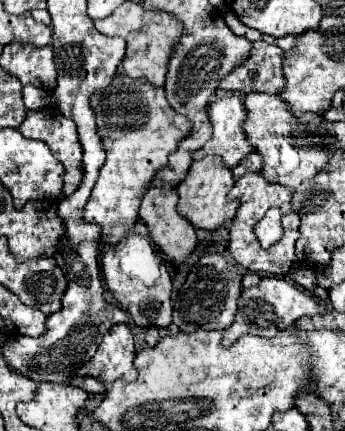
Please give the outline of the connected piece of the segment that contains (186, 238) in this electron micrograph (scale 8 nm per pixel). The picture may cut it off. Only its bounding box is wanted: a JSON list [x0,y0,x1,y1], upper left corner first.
[140,182,196,262]

